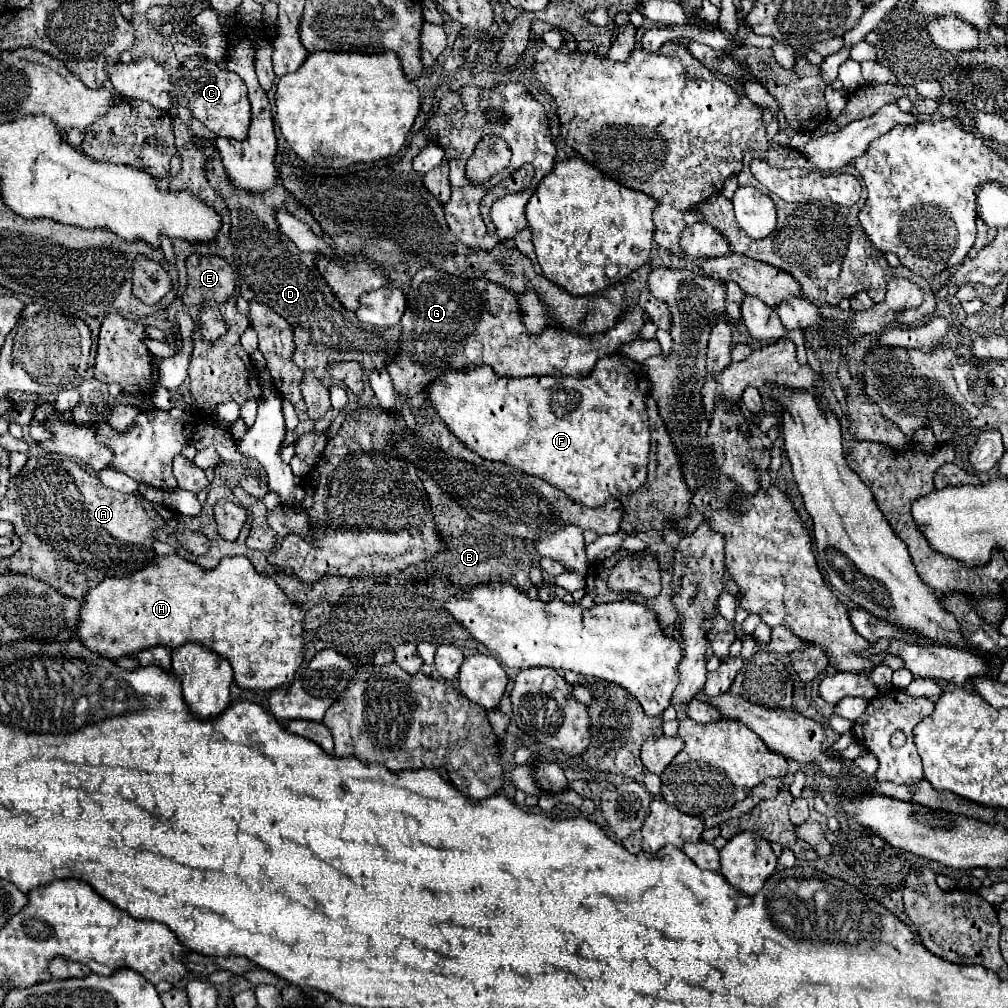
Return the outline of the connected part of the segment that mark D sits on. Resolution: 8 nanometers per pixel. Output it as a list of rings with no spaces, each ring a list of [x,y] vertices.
[[[218,156],[206,162],[206,172],[210,184],[230,208],[230,240],[234,244],[234,270],[240,280],[240,292],[248,302],[262,302],[292,324],[296,342],[296,366],[302,372],[312,372],[324,382],[324,386],[332,386],[332,380],[324,372],[328,362],[356,360],[364,368],[364,378],[368,378],[372,370],[384,370],[386,364],[390,364],[398,356],[402,326],[398,324],[394,328],[386,328],[386,334],[374,334],[372,326],[360,324],[358,316],[338,302],[322,274],[316,270],[314,260],[320,254],[298,250],[294,242],[290,242],[284,232],[280,232],[276,212],[284,208],[298,220],[306,222],[314,230],[314,234],[322,236],[322,230],[310,216],[310,212],[300,208],[296,200],[292,200],[292,196],[288,196],[288,192],[284,192],[284,188],[280,186],[268,190],[264,196],[234,188]]]

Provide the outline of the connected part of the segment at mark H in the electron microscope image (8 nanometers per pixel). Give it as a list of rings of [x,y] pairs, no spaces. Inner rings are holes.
[[[166,554],[156,556],[154,562],[126,578],[108,576],[98,586],[90,588],[82,600],[76,638],[88,650],[112,662],[154,646],[168,646],[176,650],[186,642],[196,642],[232,664],[234,680],[240,688],[262,692],[288,684],[302,664],[302,620],[302,610],[284,596],[272,578],[260,576],[246,556],[226,556],[216,568],[204,570],[176,554]]]

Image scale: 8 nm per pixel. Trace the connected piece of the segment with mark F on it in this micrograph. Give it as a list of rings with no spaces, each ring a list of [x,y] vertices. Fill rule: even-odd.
[[[612,354],[612,356],[604,356],[596,362],[594,370],[586,376],[586,378],[552,378],[552,376],[530,376],[530,378],[508,378],[508,376],[498,376],[492,368],[488,366],[476,366],[470,368],[468,372],[460,372],[460,370],[452,370],[448,374],[444,374],[442,378],[438,378],[430,388],[428,388],[428,400],[432,404],[432,408],[440,414],[440,418],[446,422],[446,426],[454,432],[454,436],[466,444],[470,450],[474,450],[476,454],[480,454],[486,460],[500,460],[506,462],[518,470],[524,470],[532,476],[538,476],[550,484],[554,484],[556,488],[564,490],[566,496],[570,496],[572,500],[586,504],[586,506],[600,506],[606,504],[608,500],[614,498],[622,498],[628,492],[636,492],[644,480],[646,480],[646,466],[648,466],[648,446],[650,446],[650,426],[648,426],[648,414],[646,414],[646,396],[648,396],[648,376],[642,370],[640,362],[630,360],[624,354]]]

